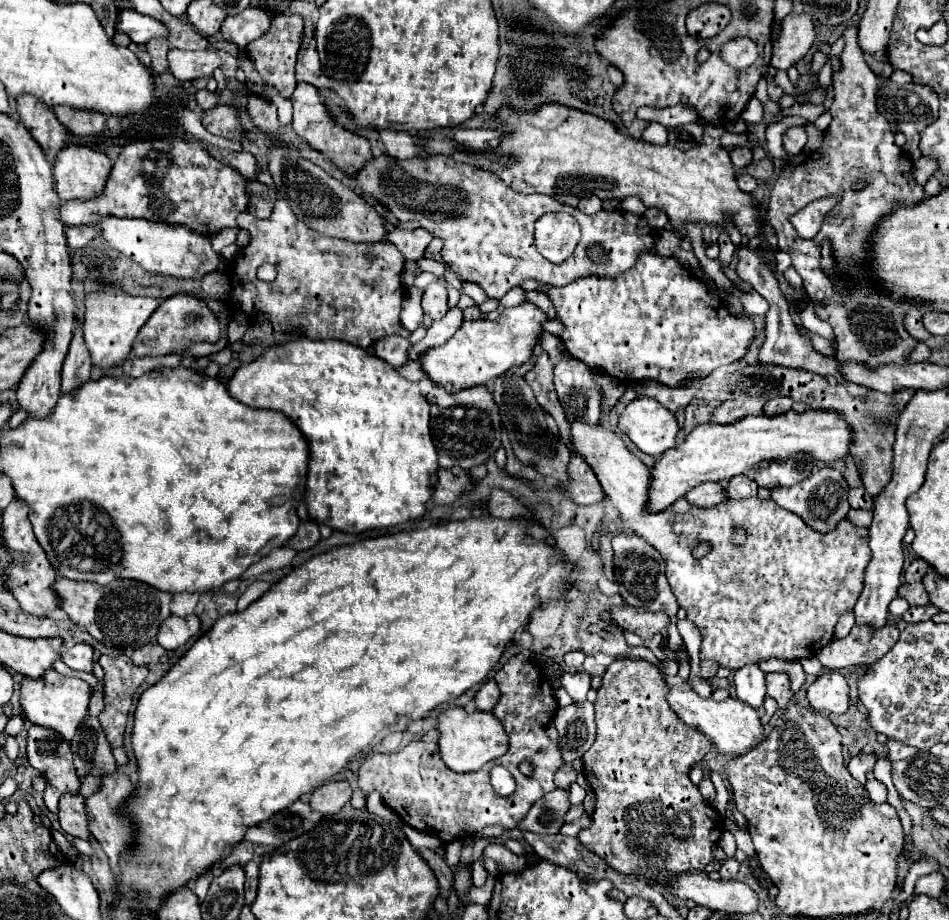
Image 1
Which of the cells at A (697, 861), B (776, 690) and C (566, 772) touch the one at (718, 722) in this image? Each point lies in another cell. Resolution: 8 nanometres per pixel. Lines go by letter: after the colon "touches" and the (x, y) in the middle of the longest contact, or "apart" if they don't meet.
A: touches (683, 721)
B: apart
C: apart

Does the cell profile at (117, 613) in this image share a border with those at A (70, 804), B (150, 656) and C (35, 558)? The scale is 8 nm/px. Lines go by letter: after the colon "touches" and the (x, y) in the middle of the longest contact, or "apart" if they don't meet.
A: apart
B: touches (145, 645)
C: touches (56, 591)

